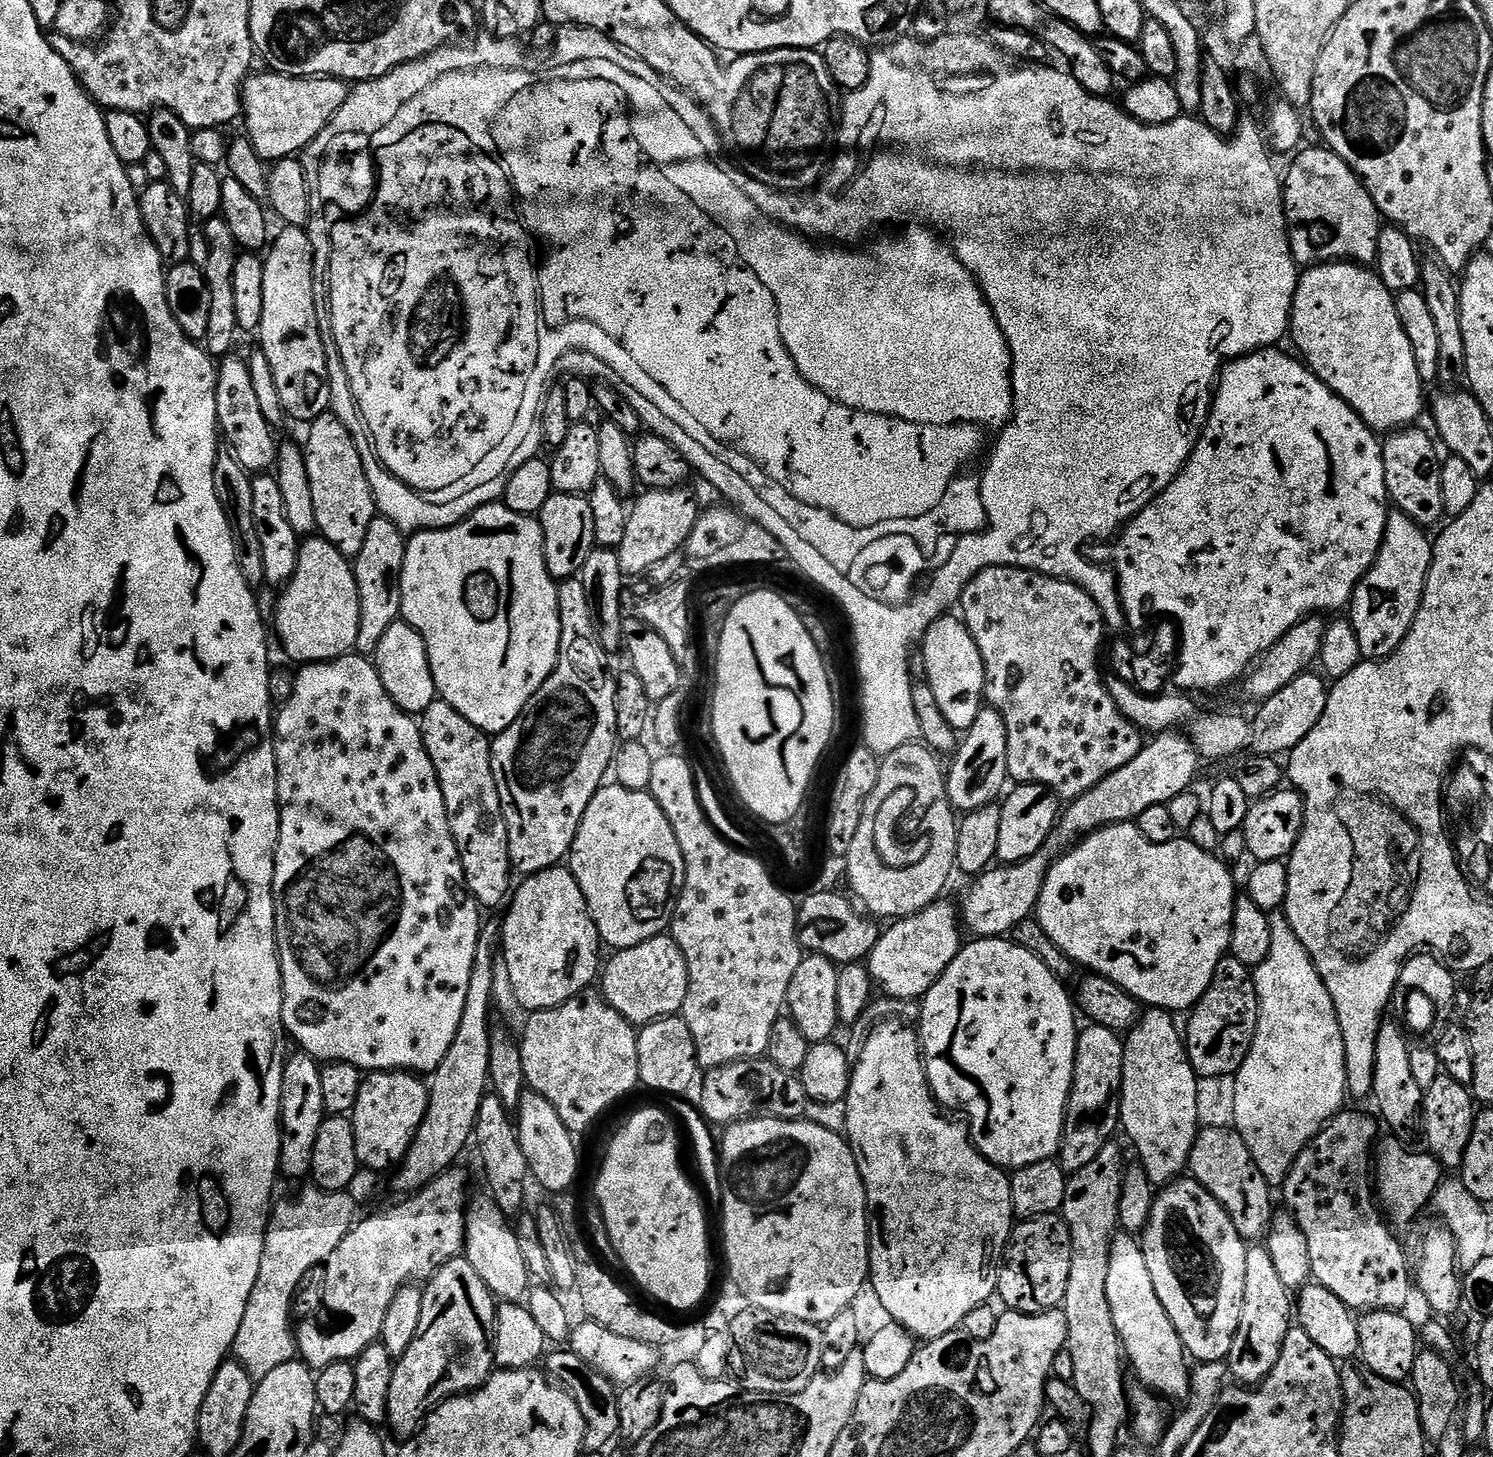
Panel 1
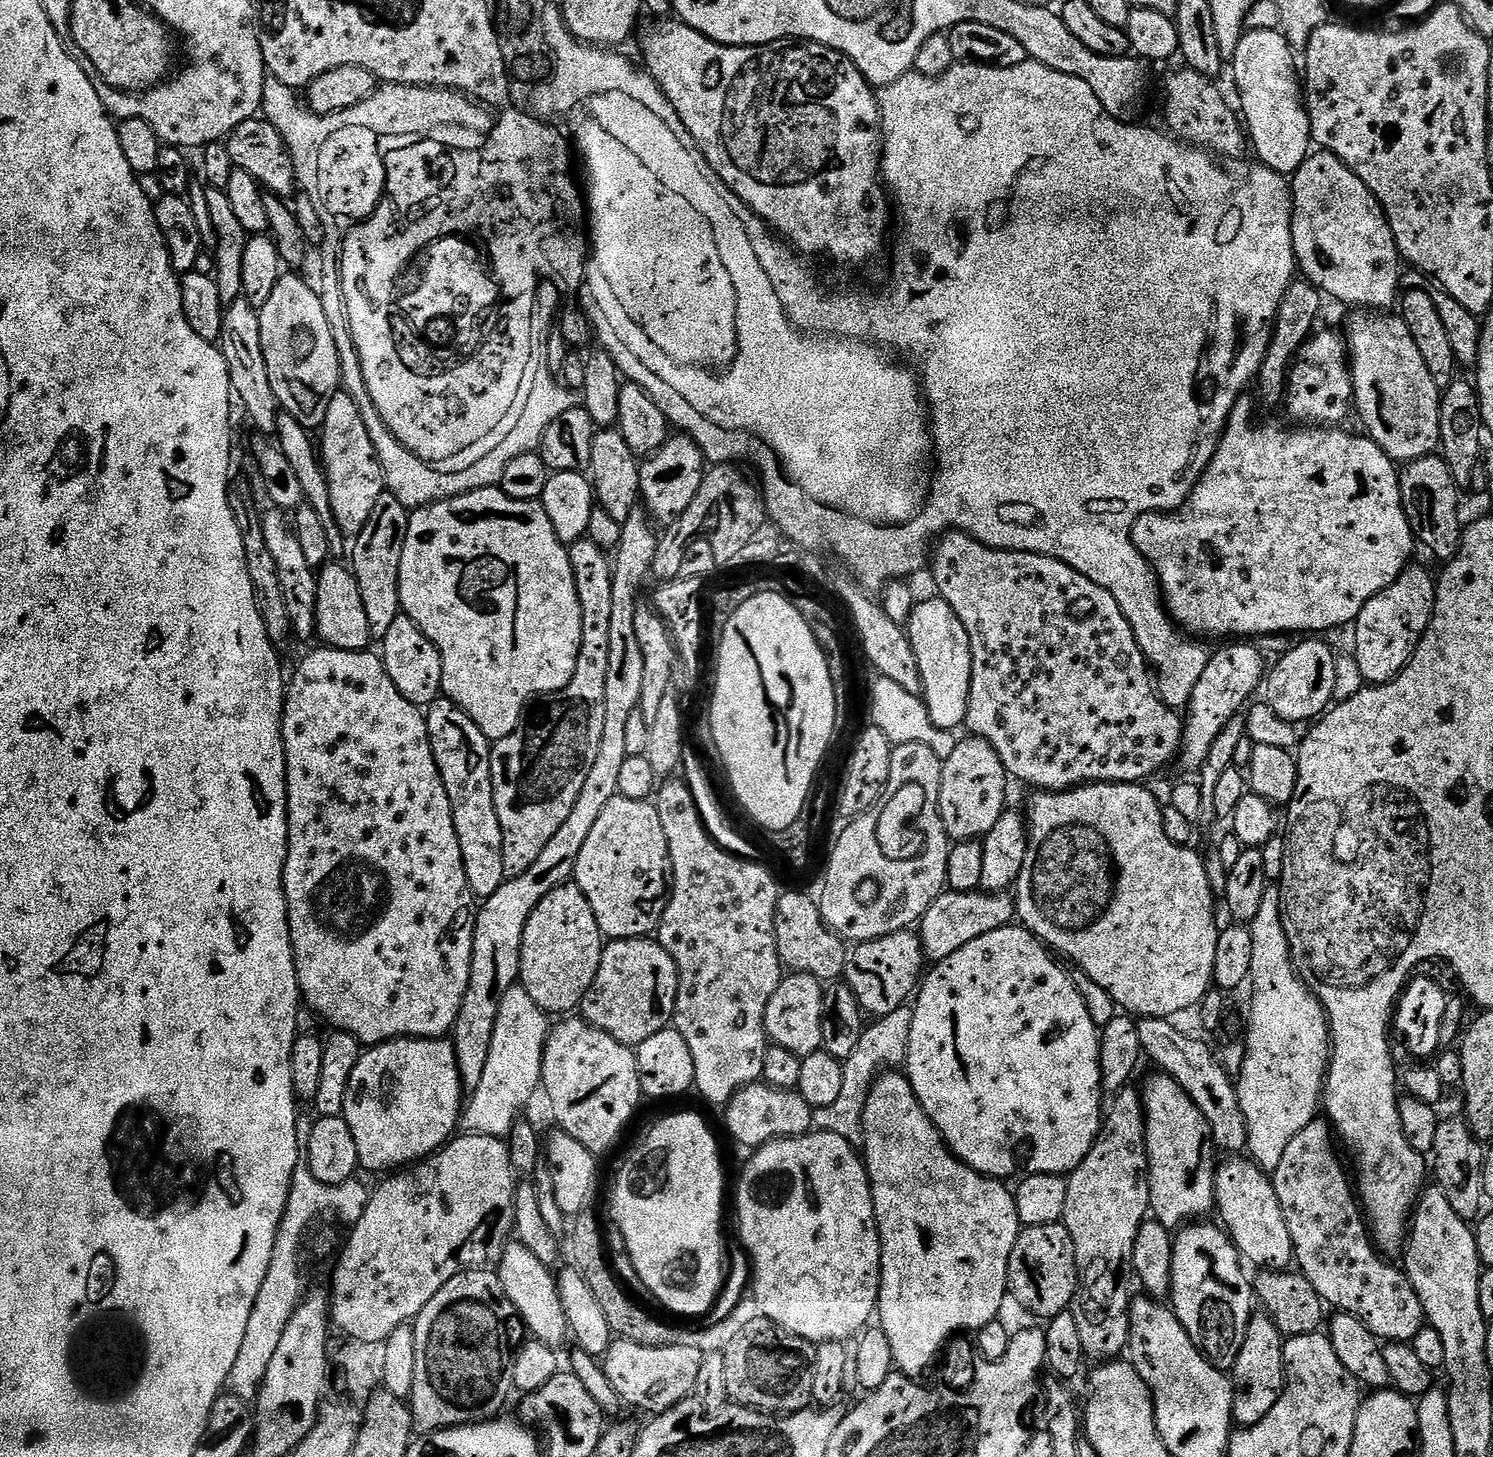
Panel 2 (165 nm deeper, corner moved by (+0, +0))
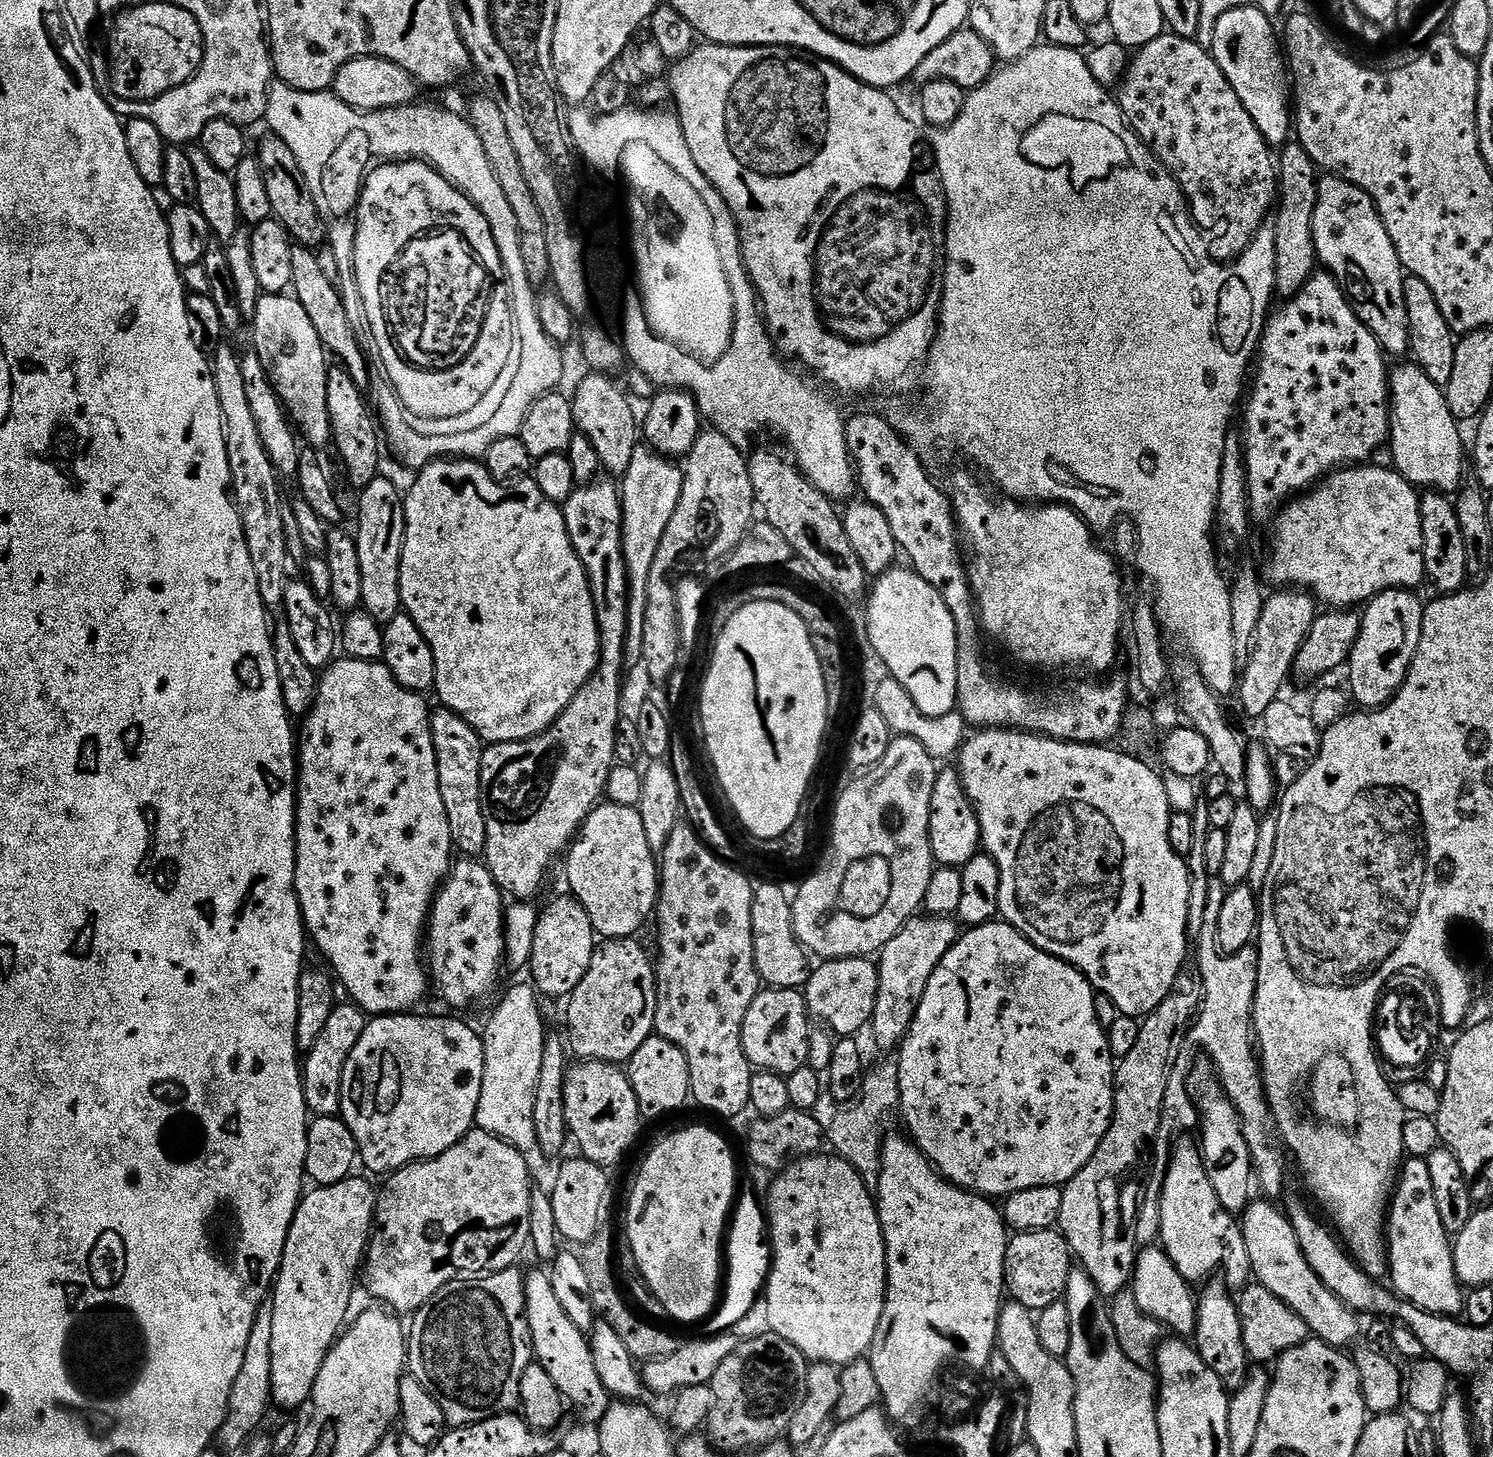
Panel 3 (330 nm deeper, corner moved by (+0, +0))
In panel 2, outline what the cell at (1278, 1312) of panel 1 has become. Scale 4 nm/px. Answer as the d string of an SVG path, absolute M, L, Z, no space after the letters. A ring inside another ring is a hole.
M1267 1314L1253 1315L1248 1321L1238 1358L1230 1369L1232 1418L1237 1425L1247 1426L1262 1422L1262 1418L1266 1418L1266 1414L1274 1410L1274 1402L1278 1402L1280 1391L1284 1388L1284 1341L1285 1337L1280 1335Z

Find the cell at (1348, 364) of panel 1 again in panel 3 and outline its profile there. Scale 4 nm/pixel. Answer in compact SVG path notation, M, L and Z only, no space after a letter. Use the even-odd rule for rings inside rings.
M1414 362L1404 363L1408 364L1393 367L1388 378L1391 463L1417 489L1455 493L1465 479L1464 468L1466 472L1466 440L1464 444L1460 437L1461 425L1446 402L1444 388L1430 382Z

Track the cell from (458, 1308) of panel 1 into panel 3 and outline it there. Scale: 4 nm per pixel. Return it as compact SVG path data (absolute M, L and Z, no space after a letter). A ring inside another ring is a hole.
M513 1266L501 1272L490 1272L479 1278L461 1278L442 1286L411 1317L412 1328L407 1333L407 1371L442 1406L449 1425L477 1424L490 1416L511 1412L520 1402L520 1383L528 1364L533 1363L532 1335L524 1316L525 1273Z

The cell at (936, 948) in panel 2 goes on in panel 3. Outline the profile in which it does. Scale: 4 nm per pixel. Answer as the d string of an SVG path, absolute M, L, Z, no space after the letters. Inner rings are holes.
M917 914L905 922L902 930L886 942L886 946L878 953L878 994L874 1002L874 1014L870 1021L872 1040L888 1052L899 1049L905 1034L914 1022L914 1014L918 1014L918 1006L922 1002L922 994L926 994L926 986L942 958L951 950L962 928L955 919L931 914Z

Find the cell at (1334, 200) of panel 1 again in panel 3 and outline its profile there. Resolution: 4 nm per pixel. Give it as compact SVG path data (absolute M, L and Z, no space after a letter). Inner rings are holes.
M1325 175L1317 186L1317 208L1313 218L1313 240L1316 243L1316 258L1323 271L1329 272L1340 283L1340 289L1352 304L1358 318L1378 338L1381 348L1389 357L1407 357L1410 352L1410 318L1406 314L1404 281L1406 273L1390 242L1390 234L1376 209L1375 202L1361 188L1346 182L1341 176Z

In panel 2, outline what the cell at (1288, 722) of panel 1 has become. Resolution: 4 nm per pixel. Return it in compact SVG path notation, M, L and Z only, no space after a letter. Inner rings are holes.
M1323 639L1301 640L1304 641L1294 645L1273 668L1271 665L1262 688L1262 692L1268 695L1265 697L1270 710L1274 710L1278 718L1297 726L1307 725L1323 716L1333 703L1335 662L1338 657L1336 652L1332 653L1330 645L1320 641Z

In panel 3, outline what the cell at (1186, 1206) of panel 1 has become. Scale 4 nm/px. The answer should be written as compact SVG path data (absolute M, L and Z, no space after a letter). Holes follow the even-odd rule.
M1209 1279L1203 1288L1204 1293L1201 1291L1198 1296L1196 1310L1198 1322L1196 1323L1194 1347L1202 1358L1202 1362L1206 1362L1206 1366L1210 1366L1210 1370L1214 1370L1214 1374L1218 1374L1218 1378L1224 1383L1224 1387L1235 1390L1242 1386L1242 1382L1250 1371L1248 1351L1242 1342L1240 1309L1233 1293L1223 1279Z

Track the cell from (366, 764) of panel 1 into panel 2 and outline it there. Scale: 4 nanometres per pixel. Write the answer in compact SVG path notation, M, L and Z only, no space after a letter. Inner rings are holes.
M320 646L317 652L312 652L296 668L296 673L291 673L290 683L286 688L284 698L284 757L286 758L286 770L288 771L288 853L284 863L284 893L286 894L286 906L288 907L288 925L290 926L290 938L294 950L294 962L296 963L296 977L300 983L300 994L305 1005L308 1004L324 1020L329 1020L333 1029L342 1032L352 1032L356 1035L361 1045L371 1046L381 1044L387 1040L397 1040L403 1036L414 1038L430 1038L438 1040L447 1037L453 1026L456 1025L458 1010L462 1006L462 998L466 998L466 986L470 986L470 962L472 961L472 943L474 942L474 926L476 925L476 912L474 911L474 897L470 890L470 882L466 878L466 866L462 862L462 846L458 846L458 834L454 830L454 818L450 798L446 794L446 786L440 777L438 766L434 762L434 754L430 748L428 737L428 722L425 713L417 705L406 702L402 694L398 694L398 686L390 682L390 674L386 674L386 666L379 655L372 650L351 652L350 650L338 650L327 646Z

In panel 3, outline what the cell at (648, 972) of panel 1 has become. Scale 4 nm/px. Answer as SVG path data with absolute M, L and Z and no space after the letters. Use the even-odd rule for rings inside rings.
M636 938L605 939L597 947L594 958L590 958L590 970L586 970L586 978L582 978L571 996L567 997L566 1040L571 1051L576 1051L580 1060L605 1060L607 1064L623 1065L631 1060L638 1046L642 1046L642 1042L646 1042L655 1033L656 969L653 957L648 957L647 950L638 941Z

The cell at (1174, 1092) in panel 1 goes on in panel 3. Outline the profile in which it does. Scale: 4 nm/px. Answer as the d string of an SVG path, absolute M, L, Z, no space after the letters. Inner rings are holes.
M1180 1138L1172 1148L1168 1169L1164 1172L1164 1184L1160 1190L1159 1243L1164 1253L1178 1266L1178 1274L1196 1286L1215 1277L1221 1268L1229 1289L1240 1290L1252 1276L1250 1254L1246 1254L1244 1229L1233 1213L1227 1212L1214 1192L1210 1174L1206 1174L1201 1145L1192 1138Z

